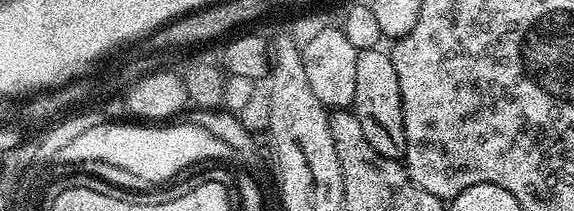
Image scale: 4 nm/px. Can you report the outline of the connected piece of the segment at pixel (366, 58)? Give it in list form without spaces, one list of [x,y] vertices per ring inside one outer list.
[[[383,48],[362,49],[357,52],[358,76],[354,79],[354,99],[350,109],[355,113],[358,123],[362,123],[362,131],[366,134],[366,143],[378,151],[386,159],[400,161],[406,151],[406,127],[402,115],[402,91],[398,87],[398,71],[394,71],[394,63]]]

